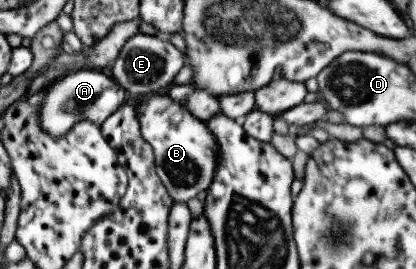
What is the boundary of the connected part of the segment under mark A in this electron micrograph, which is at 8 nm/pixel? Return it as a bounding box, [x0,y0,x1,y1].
[38,67,127,138]

